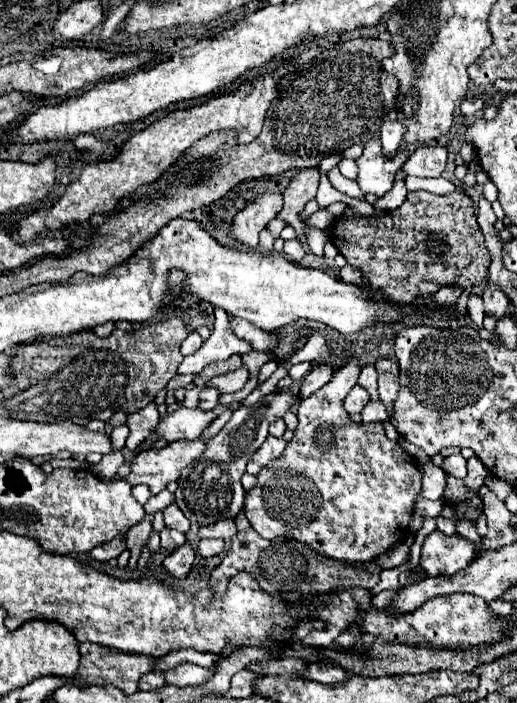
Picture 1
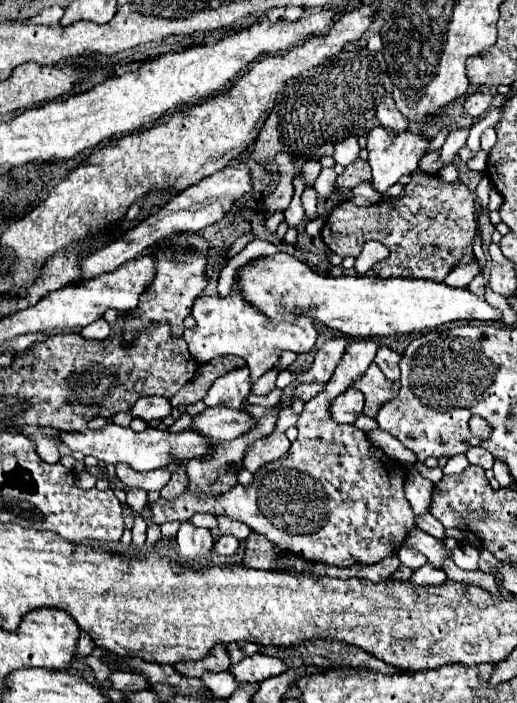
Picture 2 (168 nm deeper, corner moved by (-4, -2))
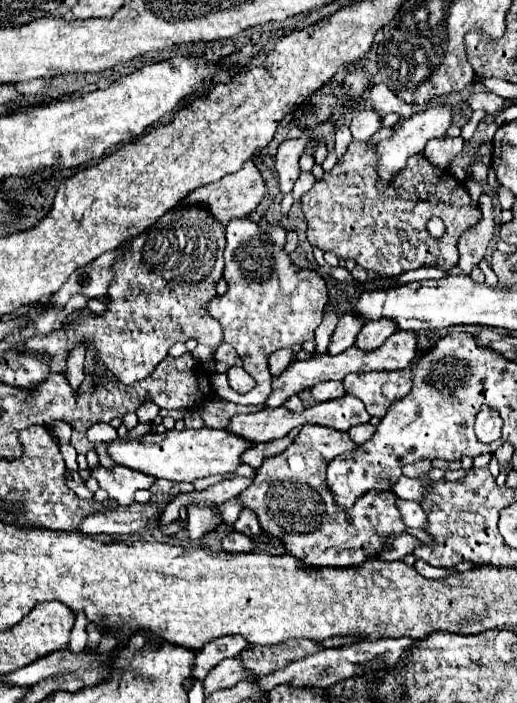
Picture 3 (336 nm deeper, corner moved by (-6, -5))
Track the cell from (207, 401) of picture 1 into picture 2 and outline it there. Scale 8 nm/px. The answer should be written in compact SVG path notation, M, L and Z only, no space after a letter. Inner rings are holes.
M246 366L232 370L230 374L220 376L212 388L208 390L204 404L206 406L230 406L230 408L240 408L250 394L250 372Z

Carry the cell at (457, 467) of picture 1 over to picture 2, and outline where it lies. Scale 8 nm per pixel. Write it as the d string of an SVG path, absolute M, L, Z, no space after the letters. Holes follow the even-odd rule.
M458 454L458 456L454 456L454 458L450 458L450 460L446 462L446 466L444 466L444 474L460 474L466 466L468 466L466 456Z

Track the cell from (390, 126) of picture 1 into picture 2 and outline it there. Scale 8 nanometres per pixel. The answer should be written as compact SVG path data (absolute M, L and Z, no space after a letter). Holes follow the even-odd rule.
M384 96L378 104L376 104L376 118L380 120L380 124L388 130L394 130L394 132L400 132L400 130L406 130L408 128L408 122L406 118L402 118L402 114L398 112L396 104L392 102L392 98Z

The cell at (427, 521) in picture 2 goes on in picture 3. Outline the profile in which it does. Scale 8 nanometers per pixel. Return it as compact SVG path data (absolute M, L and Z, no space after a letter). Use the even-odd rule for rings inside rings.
M396 499L396 503L400 505L400 513L408 527L418 527L418 529L426 527L426 513L418 503L404 501L404 499Z

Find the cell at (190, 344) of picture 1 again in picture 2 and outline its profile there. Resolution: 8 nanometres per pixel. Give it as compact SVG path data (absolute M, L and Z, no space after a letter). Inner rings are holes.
M232 286L228 296L200 296L192 306L192 318L198 326L196 330L186 330L184 340L196 362L206 364L224 354L242 356L250 370L252 386L254 378L260 378L264 372L272 370L284 350L302 354L310 352L316 344L316 328L310 318L296 318L294 322L270 322L270 318L258 314L258 310L250 310L250 306L242 302L242 294L238 294L236 286Z

